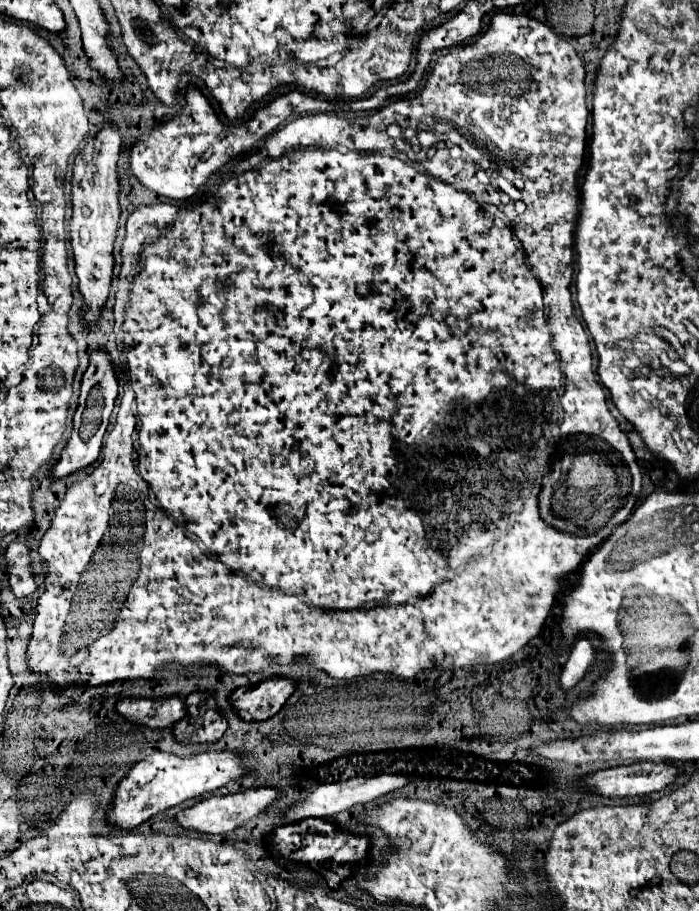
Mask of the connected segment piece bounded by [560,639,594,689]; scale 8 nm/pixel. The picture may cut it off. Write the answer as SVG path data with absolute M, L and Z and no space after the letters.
M580 639L570 657L568 657L568 663L566 667L562 669L562 675L560 675L560 685L562 689L570 689L574 687L588 671L588 667L592 665L594 661L594 649L592 649L592 643L588 639Z

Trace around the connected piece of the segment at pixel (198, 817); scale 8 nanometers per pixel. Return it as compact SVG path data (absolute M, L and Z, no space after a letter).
M268 787L248 789L248 791L234 793L234 795L224 795L224 797L206 797L202 801L198 801L194 807L178 811L174 815L174 821L188 831L200 831L200 833L210 833L210 835L230 833L232 829L246 823L250 817L262 813L278 797L280 797L280 793L276 789L268 789Z

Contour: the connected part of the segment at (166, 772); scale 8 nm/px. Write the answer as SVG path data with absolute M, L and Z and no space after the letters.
M154 751L138 761L128 775L118 783L114 801L106 809L106 823L114 829L134 829L150 817L166 811L186 799L212 793L220 785L238 779L246 773L246 759L234 753L202 753L196 757L176 757L174 753Z

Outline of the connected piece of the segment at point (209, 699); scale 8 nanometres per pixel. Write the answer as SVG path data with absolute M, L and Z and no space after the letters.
M198 691L186 697L186 717L172 727L172 733L184 745L216 743L226 727L226 719L216 711L214 695Z

